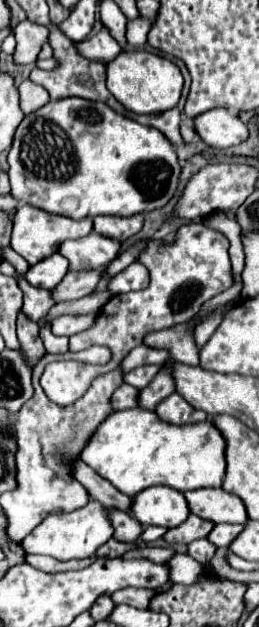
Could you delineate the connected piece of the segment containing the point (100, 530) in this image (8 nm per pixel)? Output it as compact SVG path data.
M91 500L87 506L73 510L73 512L57 512L49 514L23 542L27 554L43 554L57 560L71 560L71 558L89 558L95 550L105 544L113 536L113 524L109 520L109 510Z

